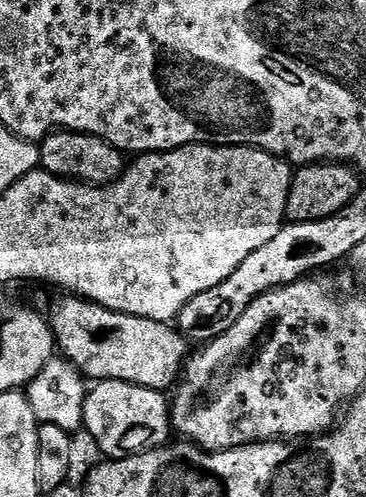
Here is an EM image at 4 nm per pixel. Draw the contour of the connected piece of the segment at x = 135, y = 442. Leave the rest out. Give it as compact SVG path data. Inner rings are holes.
M99 380L86 391L83 428L89 431L90 438L97 443L102 457L121 460L137 452L150 452L152 448L159 448L170 439L169 410L164 391L135 386L131 382Z

